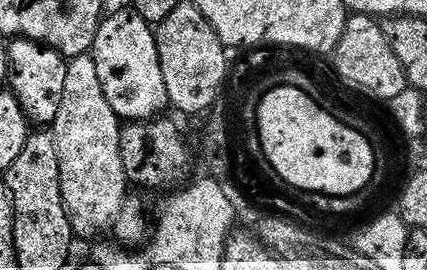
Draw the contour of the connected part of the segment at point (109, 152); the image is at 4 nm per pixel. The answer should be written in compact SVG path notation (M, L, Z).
M91 53L79 54L77 58L68 62L66 88L62 92L62 104L58 108L58 114L60 122L52 121L50 133L53 136L53 143L58 144L61 190L72 233L77 239L92 238L95 234L106 233L107 230L109 233L115 227L116 218L124 211L129 201L130 183L120 155L122 122L116 117L102 92L102 80L98 80L98 68L94 64Z

